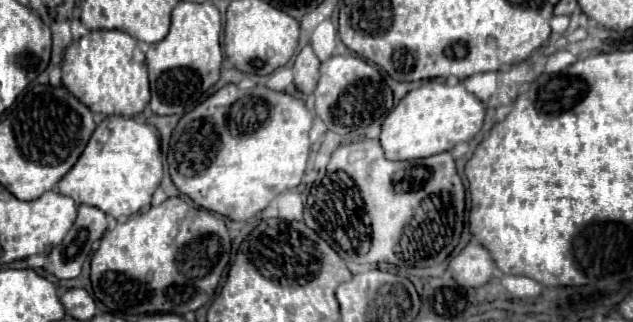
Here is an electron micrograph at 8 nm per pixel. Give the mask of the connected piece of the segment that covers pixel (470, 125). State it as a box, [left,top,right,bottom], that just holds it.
[380,80,484,160]

